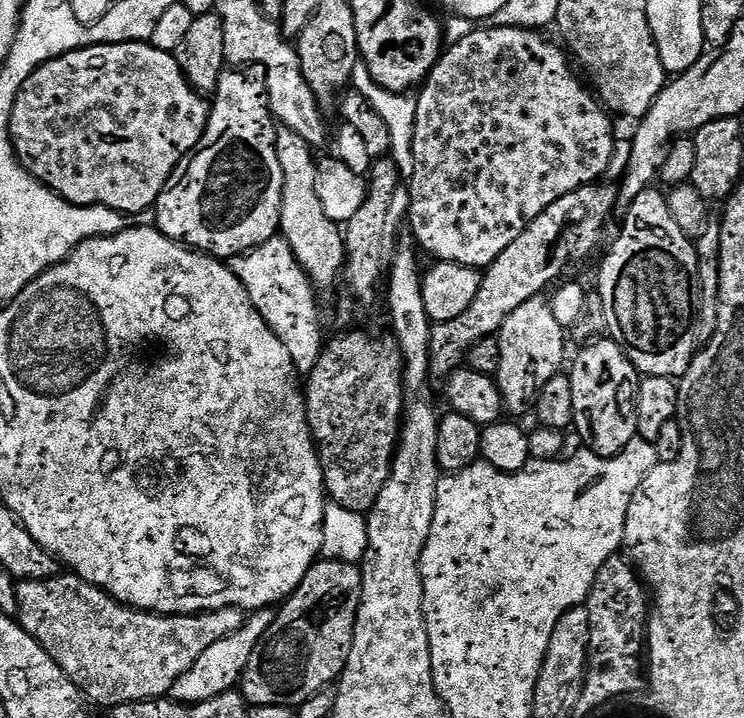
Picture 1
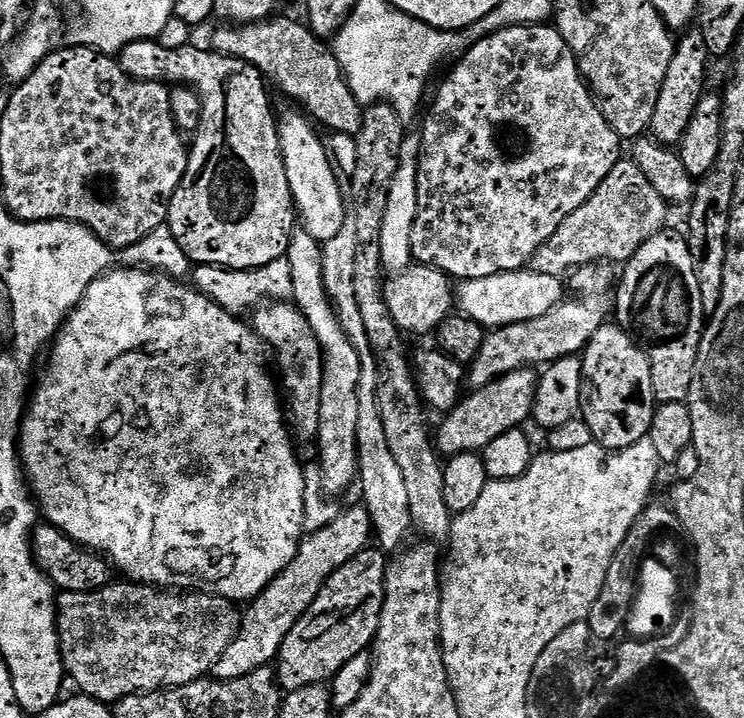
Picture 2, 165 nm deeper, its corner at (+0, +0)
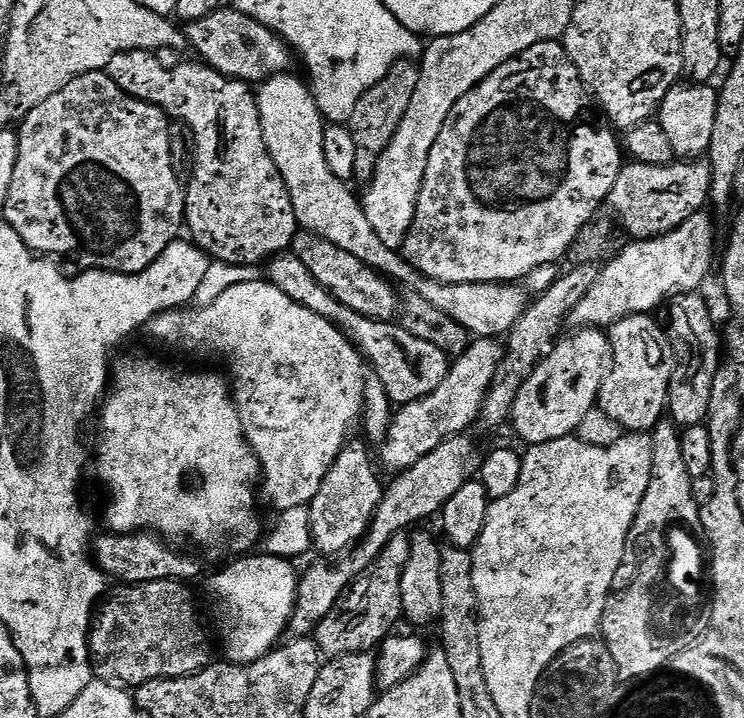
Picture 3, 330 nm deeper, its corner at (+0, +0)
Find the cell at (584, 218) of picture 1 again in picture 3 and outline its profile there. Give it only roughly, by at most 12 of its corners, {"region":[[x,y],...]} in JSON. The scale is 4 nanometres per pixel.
{"region":[[707,159],[621,167],[607,203],[632,240],[705,207]]}

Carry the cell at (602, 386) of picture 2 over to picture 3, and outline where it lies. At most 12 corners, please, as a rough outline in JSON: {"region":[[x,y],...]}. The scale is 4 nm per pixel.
{"region":[[648,314],[610,329],[598,406],[628,434],[665,419],[672,370]]}

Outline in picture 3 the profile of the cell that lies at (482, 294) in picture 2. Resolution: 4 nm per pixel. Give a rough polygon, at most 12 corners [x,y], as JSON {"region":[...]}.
{"region":[[301,77],[255,98],[297,225],[446,310],[473,337],[511,332],[512,282],[443,284],[374,234],[330,174],[326,121]]}

